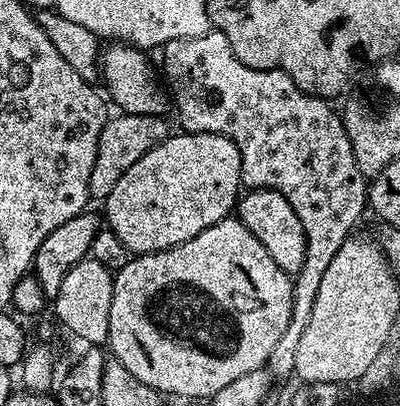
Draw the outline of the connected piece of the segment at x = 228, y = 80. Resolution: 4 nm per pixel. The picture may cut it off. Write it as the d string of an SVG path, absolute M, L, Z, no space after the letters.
M216 30L205 32L201 36L195 38L187 38L186 40L172 40L163 45L163 53L165 52L165 76L169 79L169 88L173 91L173 100L171 96L171 104L177 107L177 120L182 124L185 132L214 132L220 136L228 136L234 142L241 155L241 182L246 189L266 188L272 192L283 194L283 198L287 198L287 202L291 202L291 210L295 214L295 218L299 218L299 222L303 226L303 234L307 242L307 254L303 258L303 270L299 270L297 275L292 277L293 281L293 301L291 302L291 322L287 322L287 330L283 330L279 342L275 342L275 350L271 350L267 371L274 381L285 380L288 376L295 373L295 350L299 350L299 338L303 338L303 330L307 326L307 321L311 319L311 306L315 306L315 294L319 294L319 281L323 279L323 273L327 270L327 266L331 266L331 258L335 258L335 254L339 254L339 246L343 246L343 242L348 240L353 228L357 224L357 219L364 212L367 212L367 201L369 199L369 184L367 178L359 170L359 166L355 162L355 150L351 150L351 138L347 138L347 130L345 124L341 121L341 112L333 109L328 99L320 96L308 96L303 90L299 90L299 86L295 86L295 82L291 82L291 78L287 74L283 74L277 68L271 70L259 70L247 66L243 62L239 62L233 57L231 50L231 42L227 42L227 38L223 38L223 34Z

